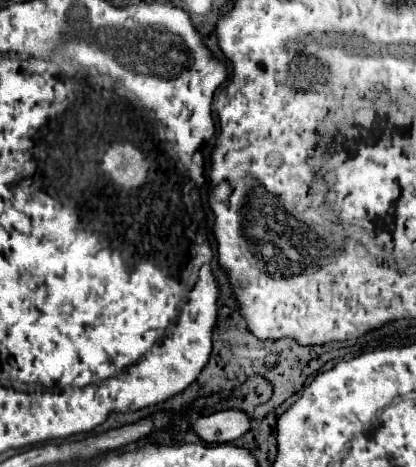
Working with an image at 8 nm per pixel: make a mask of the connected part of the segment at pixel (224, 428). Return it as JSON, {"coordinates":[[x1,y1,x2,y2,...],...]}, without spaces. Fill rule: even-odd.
{"coordinates":[[226,409,212,415,200,415,196,419,194,431,206,443,230,443,242,437,252,427,252,419,248,413,238,409]]}

